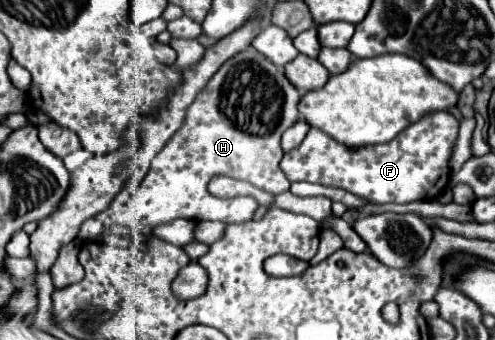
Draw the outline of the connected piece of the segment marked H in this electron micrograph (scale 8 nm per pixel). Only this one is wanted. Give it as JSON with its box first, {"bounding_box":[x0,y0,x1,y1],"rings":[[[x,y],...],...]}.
{"bounding_box":[114,48,300,236],"rings":[[[248,48],[236,56],[232,56],[222,68],[210,78],[208,86],[196,96],[196,100],[186,110],[186,120],[182,128],[166,142],[166,146],[152,158],[150,170],[140,182],[138,190],[132,194],[132,208],[124,218],[118,218],[114,224],[122,224],[132,228],[142,236],[150,236],[150,232],[166,222],[176,218],[186,218],[192,222],[218,220],[222,198],[212,196],[206,186],[208,180],[216,174],[226,174],[238,180],[246,180],[256,188],[262,188],[270,194],[280,194],[290,188],[286,176],[280,170],[280,160],[284,156],[280,148],[280,136],[298,120],[296,104],[300,100],[298,90],[288,82],[284,70],[266,60],[258,50]]]}

